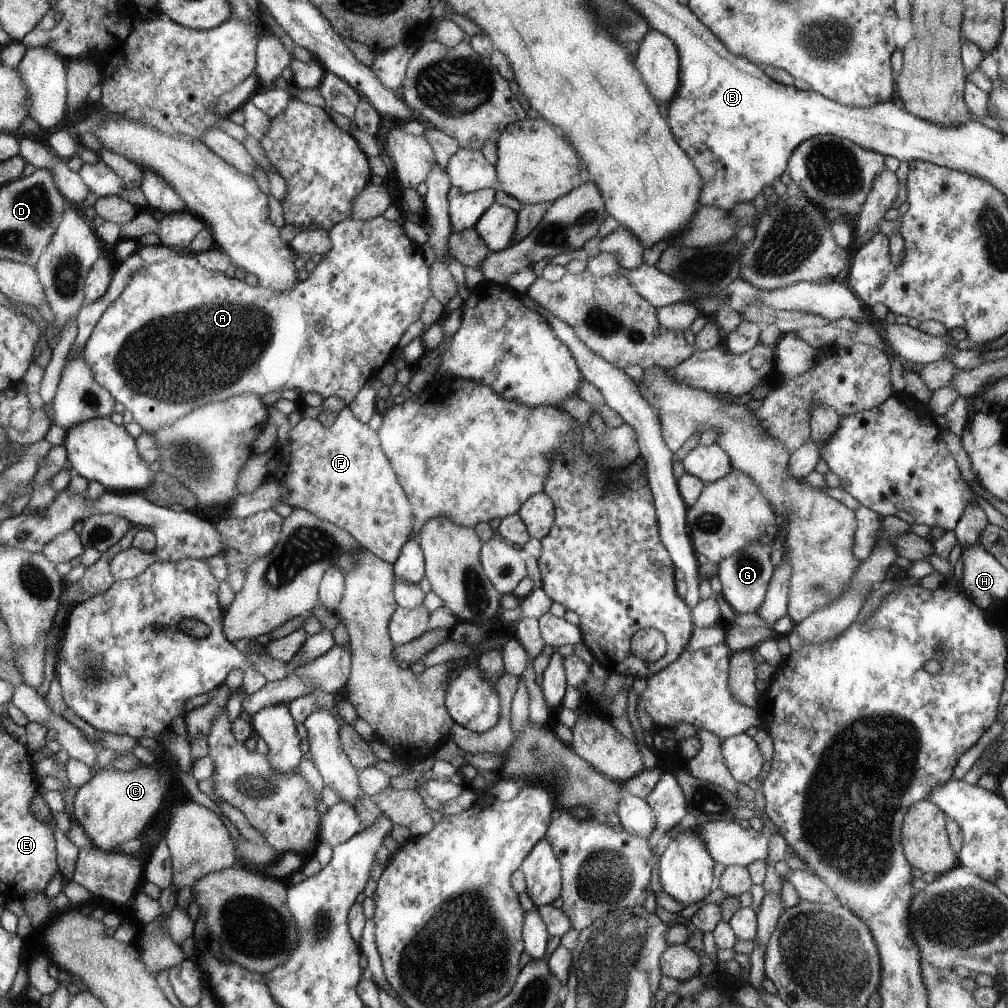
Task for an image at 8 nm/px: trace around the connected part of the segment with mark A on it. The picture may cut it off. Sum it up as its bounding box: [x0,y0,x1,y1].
[84,215,430,433]

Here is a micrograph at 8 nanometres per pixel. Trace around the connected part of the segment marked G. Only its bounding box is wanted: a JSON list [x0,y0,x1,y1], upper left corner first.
[717,542,774,614]

